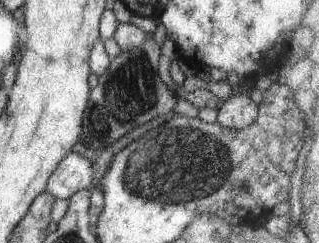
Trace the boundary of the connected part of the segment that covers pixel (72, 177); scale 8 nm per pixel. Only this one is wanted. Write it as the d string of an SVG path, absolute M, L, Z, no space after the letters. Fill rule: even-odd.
M71 151L58 162L54 172L48 177L46 192L54 198L68 199L78 190L90 189L94 172L92 165L93 160L89 156Z

